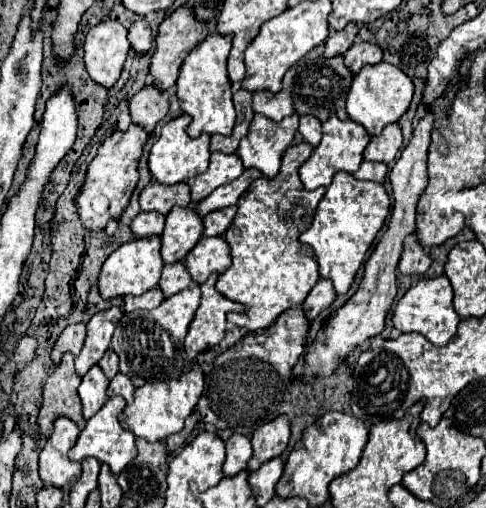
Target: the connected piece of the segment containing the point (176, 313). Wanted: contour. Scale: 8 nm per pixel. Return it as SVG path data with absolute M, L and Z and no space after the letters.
M190 284L190 288L182 290L180 294L170 296L164 302L162 300L164 296L158 288L148 290L148 294L142 294L142 298L126 296L122 306L126 314L120 318L112 336L112 350L120 358L120 374L126 374L136 388L152 382L176 380L184 372L184 338L196 314L196 306L200 304L200 286Z

